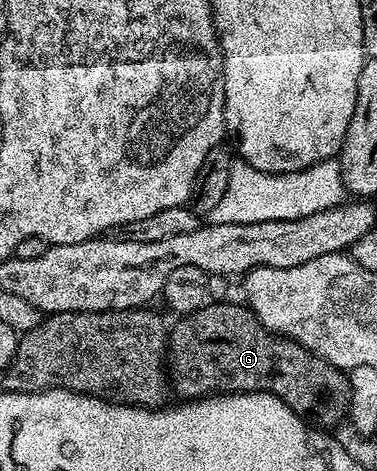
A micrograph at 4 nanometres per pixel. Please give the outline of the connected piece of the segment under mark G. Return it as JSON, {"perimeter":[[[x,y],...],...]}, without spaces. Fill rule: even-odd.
{"perimeter":[[[210,302],[204,308],[195,310],[191,314],[180,317],[177,325],[170,327],[167,332],[167,372],[171,377],[171,388],[181,398],[200,398],[210,394],[228,394],[230,392],[266,392],[275,398],[279,398],[297,416],[304,418],[308,423],[322,429],[332,429],[332,424],[346,419],[349,410],[349,377],[334,364],[329,364],[323,358],[319,358],[311,350],[307,350],[302,344],[299,346],[287,346],[285,342],[275,342],[263,336],[263,332],[249,324],[245,330],[251,330],[249,336],[229,336],[229,338],[201,338],[193,336],[195,326],[199,322],[215,322],[215,314],[221,312],[221,302]]]}

